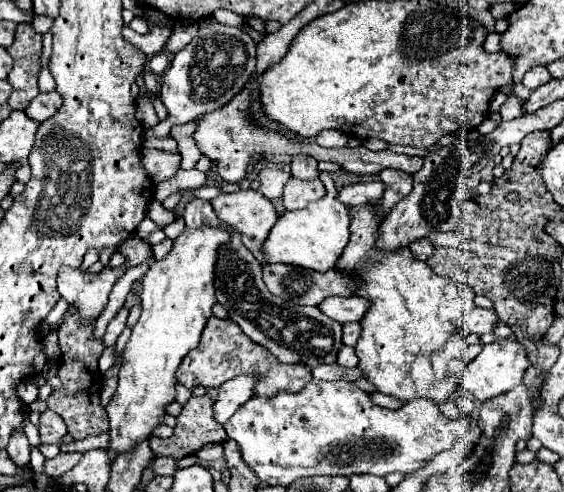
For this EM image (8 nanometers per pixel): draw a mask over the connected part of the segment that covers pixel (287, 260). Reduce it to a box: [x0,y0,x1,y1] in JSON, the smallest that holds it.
[267,172,351,272]

